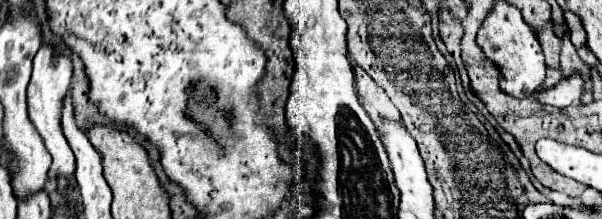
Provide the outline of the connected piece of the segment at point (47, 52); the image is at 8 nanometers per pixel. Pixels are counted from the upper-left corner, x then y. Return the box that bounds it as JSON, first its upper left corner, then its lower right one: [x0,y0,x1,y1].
[27,43,75,185]

